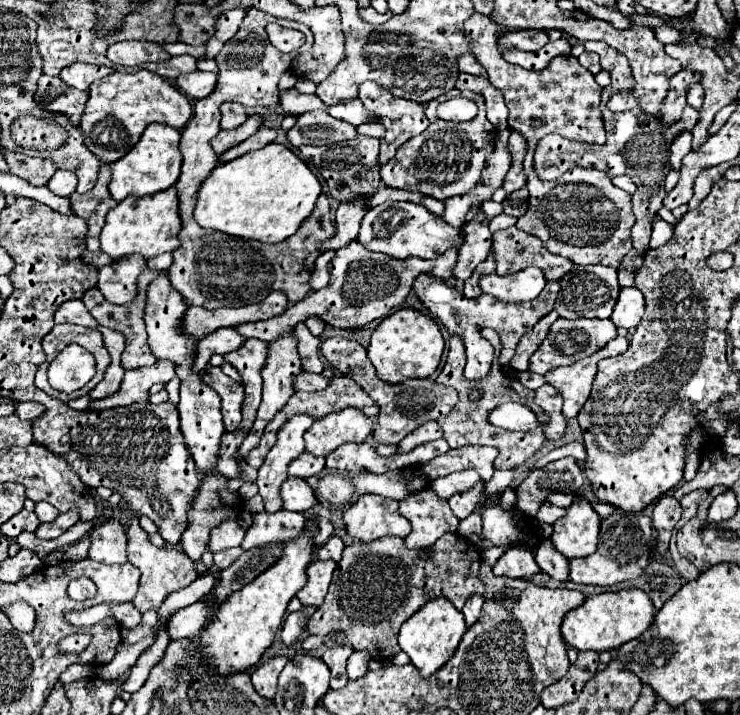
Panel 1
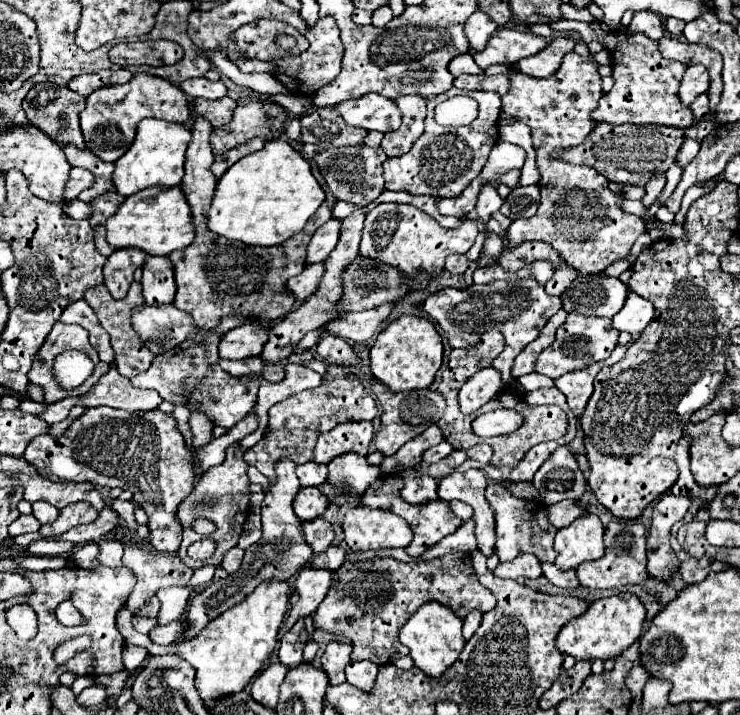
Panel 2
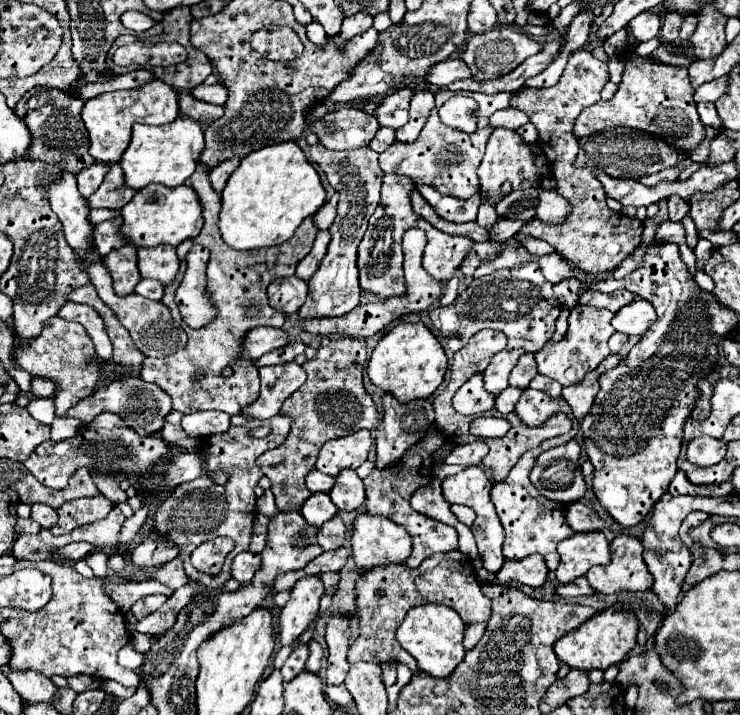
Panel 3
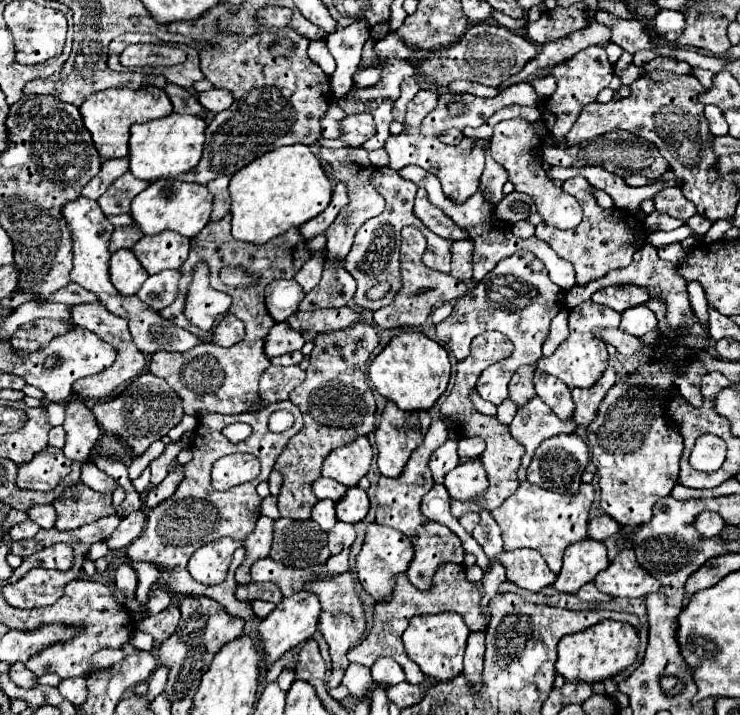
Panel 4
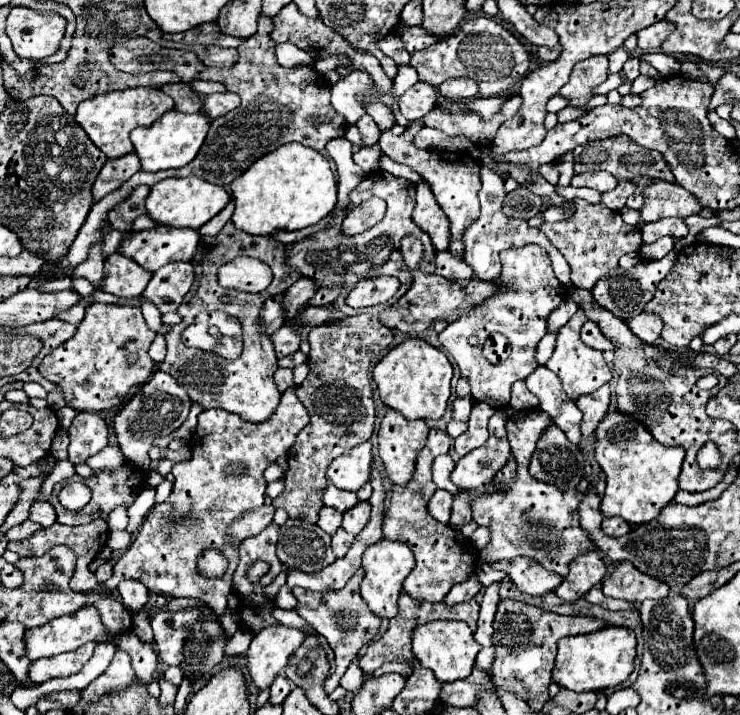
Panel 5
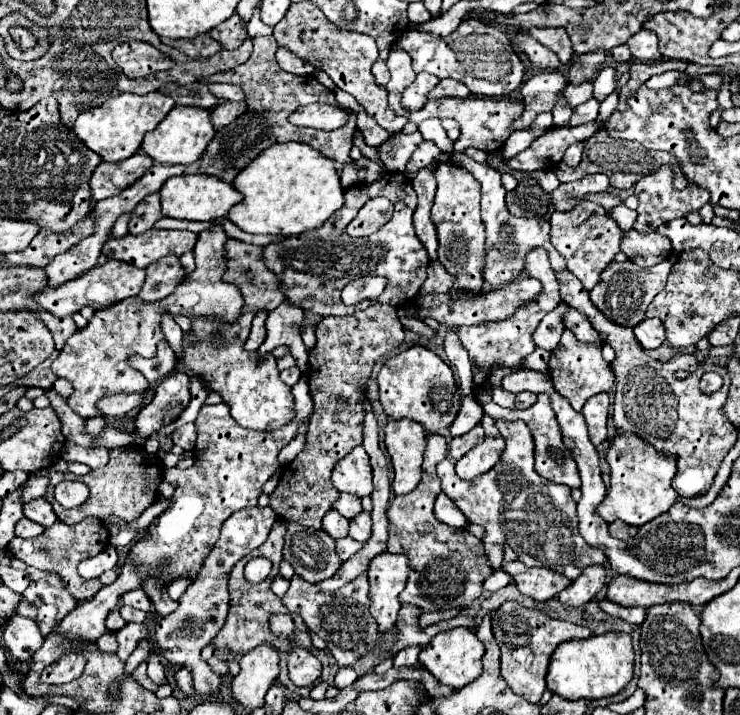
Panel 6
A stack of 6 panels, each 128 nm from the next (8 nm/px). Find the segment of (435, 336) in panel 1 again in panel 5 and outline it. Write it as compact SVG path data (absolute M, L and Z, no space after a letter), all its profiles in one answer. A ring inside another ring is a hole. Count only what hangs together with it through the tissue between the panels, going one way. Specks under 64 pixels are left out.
M408 338L402 344L394 346L376 366L374 380L378 384L378 392L382 402L400 412L408 420L440 420L446 412L450 398L450 380L452 380L452 364L446 354L436 350L424 340Z

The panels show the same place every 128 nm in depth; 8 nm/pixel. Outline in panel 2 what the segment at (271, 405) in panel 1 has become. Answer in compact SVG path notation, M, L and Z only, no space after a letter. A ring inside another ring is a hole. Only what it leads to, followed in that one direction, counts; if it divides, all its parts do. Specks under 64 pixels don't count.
M354 210L350 216L340 220L340 240L334 248L334 252L328 256L328 260L324 260L324 274L322 280L318 284L318 288L314 290L312 296L308 296L296 310L292 310L284 320L276 322L270 328L270 340L264 346L264 352L260 354L264 358L264 362L280 362L284 358L288 358L292 354L292 346L298 344L298 340L308 332L308 330L316 330L322 328L326 322L334 320L338 316L338 302L342 298L342 272L354 262L354 258L358 256L358 244L360 244L360 234L362 234L362 226L364 226L364 218L366 214L360 210Z

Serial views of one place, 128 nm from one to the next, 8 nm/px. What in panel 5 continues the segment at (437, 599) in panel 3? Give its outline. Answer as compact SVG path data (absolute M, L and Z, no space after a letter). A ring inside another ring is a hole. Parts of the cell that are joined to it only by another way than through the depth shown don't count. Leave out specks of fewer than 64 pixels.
M406 592L400 594L398 600L398 616L390 620L390 628L388 632L378 638L376 642L372 642L366 650L366 654L358 660L358 666L364 672L374 672L378 666L382 666L384 662L412 662L412 632L418 624L426 624L426 622L434 622L434 620L462 620L466 622L472 630L476 630L476 622L478 622L478 602L470 600L470 602L462 602L458 606L444 606L444 602L440 604L432 604L432 602L420 602L420 600L412 600Z

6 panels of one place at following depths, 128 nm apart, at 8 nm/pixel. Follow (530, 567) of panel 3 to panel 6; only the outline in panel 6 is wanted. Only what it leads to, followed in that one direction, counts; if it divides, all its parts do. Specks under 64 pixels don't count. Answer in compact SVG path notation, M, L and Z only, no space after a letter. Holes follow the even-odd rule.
M518 560L508 562L502 570L514 578L518 590L524 596L530 596L538 602L544 602L544 600L558 596L558 592L568 588L572 582L564 574L558 574L558 572L552 572L546 568L528 568Z

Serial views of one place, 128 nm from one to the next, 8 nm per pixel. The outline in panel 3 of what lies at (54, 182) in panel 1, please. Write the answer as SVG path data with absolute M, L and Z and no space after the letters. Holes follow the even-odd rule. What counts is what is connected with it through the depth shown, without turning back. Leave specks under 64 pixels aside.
M94 164L92 168L86 168L84 172L78 174L78 190L84 198L94 194L98 186L102 184L104 176L108 174L108 164Z

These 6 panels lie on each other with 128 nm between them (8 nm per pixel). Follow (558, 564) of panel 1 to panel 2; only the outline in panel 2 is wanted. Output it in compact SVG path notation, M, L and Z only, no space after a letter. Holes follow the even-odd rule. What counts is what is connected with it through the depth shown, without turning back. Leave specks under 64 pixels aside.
M542 564L542 570L544 570L544 576L558 588L564 588L564 590L570 590L570 588L578 588L580 582L576 578L576 570L572 572L560 572L554 564Z

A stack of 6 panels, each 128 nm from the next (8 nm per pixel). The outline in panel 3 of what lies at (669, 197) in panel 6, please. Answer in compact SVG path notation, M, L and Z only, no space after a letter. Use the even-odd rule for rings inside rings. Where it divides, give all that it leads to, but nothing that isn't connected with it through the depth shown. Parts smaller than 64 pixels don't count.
M676 194L668 198L668 212L670 212L672 222L680 222L688 214L688 210L690 210L690 206L688 206L688 202L684 198L680 198Z

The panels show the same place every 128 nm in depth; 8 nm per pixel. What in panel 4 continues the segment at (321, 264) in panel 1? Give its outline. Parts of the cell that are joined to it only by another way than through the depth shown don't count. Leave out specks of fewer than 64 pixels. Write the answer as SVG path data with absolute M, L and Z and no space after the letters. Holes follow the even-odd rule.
M276 280L266 288L266 308L276 322L284 322L292 312L296 312L302 298L304 292L296 280Z

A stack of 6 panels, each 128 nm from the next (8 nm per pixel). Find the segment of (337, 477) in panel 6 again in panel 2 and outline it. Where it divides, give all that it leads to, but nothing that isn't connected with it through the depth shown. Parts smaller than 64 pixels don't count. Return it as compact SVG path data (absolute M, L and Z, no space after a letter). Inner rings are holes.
M370 422L342 424L332 432L320 434L320 440L316 442L316 448L314 448L314 462L328 464L336 456L342 456L346 452L356 452L360 456L366 456L372 436L374 432Z

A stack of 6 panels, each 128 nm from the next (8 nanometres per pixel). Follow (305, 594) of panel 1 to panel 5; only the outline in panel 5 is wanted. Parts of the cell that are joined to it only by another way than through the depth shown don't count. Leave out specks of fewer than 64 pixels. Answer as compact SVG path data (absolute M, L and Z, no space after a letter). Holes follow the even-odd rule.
M286 584L278 590L278 594L276 594L276 604L278 604L280 608L284 608L284 610L294 610L296 598L292 596L292 592L290 592L290 588L288 588ZM282 624L268 626L252 638L246 652L246 672L258 692L266 690L274 682L280 670L288 664L290 654L294 654L304 638L304 632Z

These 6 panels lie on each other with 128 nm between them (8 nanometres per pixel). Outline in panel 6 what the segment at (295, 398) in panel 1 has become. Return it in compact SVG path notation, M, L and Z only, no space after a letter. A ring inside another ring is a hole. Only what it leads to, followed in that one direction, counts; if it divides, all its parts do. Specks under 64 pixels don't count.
M372 304L366 310L358 310L352 316L328 316L318 322L316 330L316 346L310 350L310 396L314 400L314 412L310 420L308 430L308 444L304 450L282 468L280 482L276 490L270 494L270 506L276 512L276 516L284 522L298 522L308 528L322 528L324 514L332 508L340 492L332 486L330 474L338 460L342 460L346 454L352 452L354 446L362 444L362 420L364 420L364 398L362 398L362 386L368 382L370 372L374 364L390 354L394 348L400 346L404 340L404 328L396 316L396 306L390 304Z

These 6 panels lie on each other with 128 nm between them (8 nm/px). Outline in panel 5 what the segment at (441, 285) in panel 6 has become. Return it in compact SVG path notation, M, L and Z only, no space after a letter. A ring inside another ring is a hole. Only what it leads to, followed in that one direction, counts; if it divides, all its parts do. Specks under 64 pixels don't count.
M438 252L436 254L436 270L434 274L446 278L446 280L468 280L472 278L472 268L464 260L456 260L450 252Z

